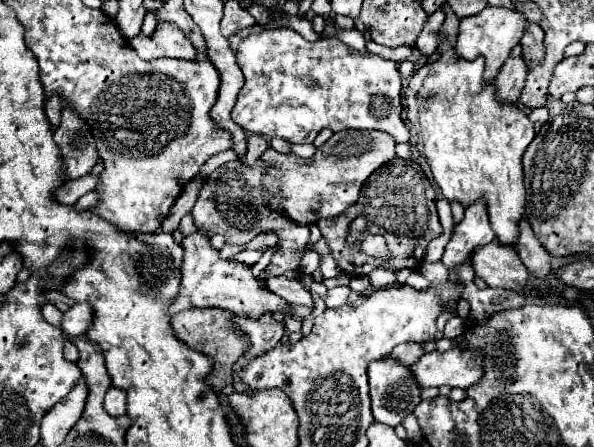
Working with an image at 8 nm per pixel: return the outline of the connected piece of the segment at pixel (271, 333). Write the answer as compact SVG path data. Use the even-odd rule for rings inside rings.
M235 315L233 327L239 327L239 331L245 333L251 343L251 347L243 353L243 359L239 359L233 365L233 373L237 373L241 369L241 365L249 363L249 359L271 351L279 343L279 339L285 335L285 325L279 321L273 321L271 315L261 315L257 319L245 317L245 315Z

